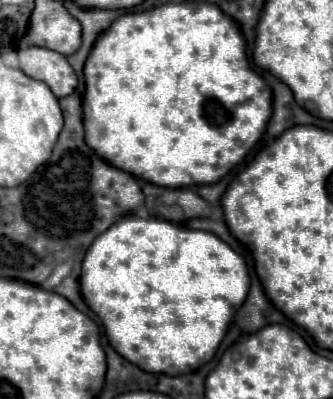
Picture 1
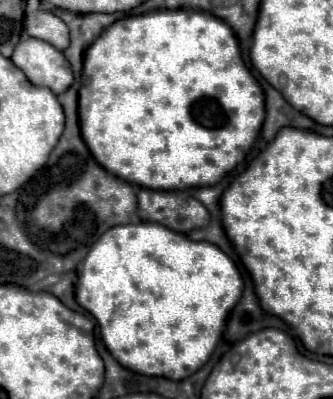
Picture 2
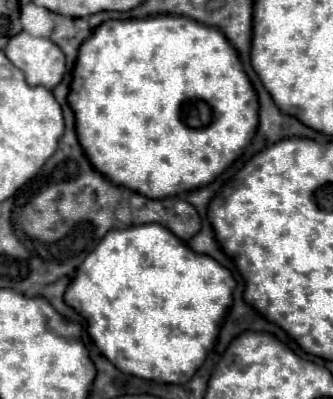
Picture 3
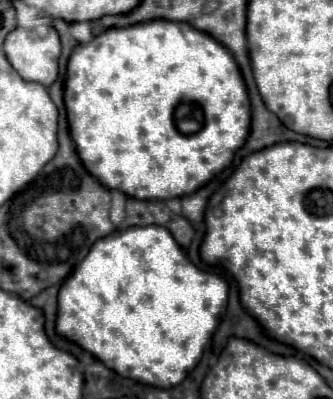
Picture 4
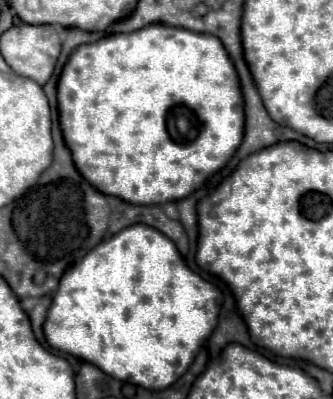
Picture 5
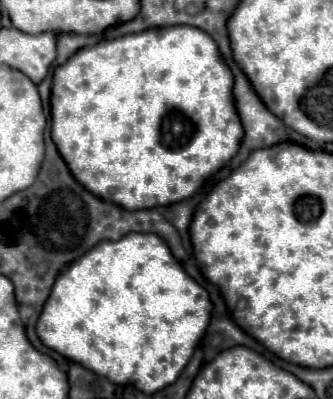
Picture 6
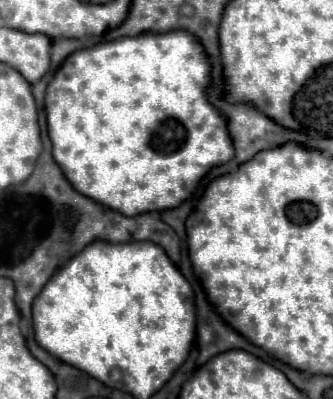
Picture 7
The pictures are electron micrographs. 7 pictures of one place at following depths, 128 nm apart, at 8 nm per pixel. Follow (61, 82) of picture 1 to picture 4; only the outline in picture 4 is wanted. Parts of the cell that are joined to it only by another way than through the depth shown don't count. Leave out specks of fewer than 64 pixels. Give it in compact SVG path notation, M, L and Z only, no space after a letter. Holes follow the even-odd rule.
M24 28L12 30L4 42L4 54L26 82L50 86L58 78L60 38L54 28L46 36Z

